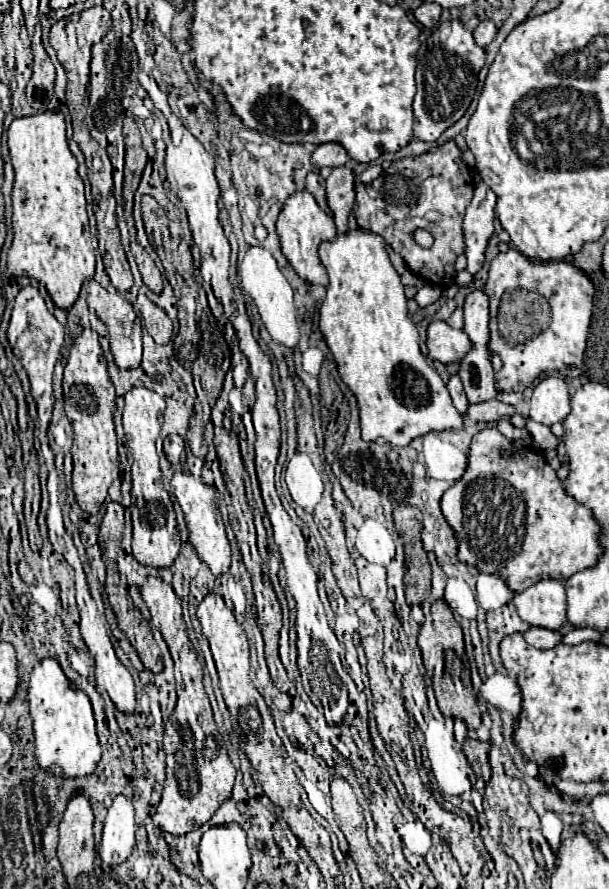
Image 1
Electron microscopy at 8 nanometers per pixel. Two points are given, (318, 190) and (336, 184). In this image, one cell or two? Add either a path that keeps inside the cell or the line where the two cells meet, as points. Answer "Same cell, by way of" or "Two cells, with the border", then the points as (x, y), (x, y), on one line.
Two cells, with the border (325, 180), (327, 203), (330, 207), (330, 210), (332, 210), (331, 216)

